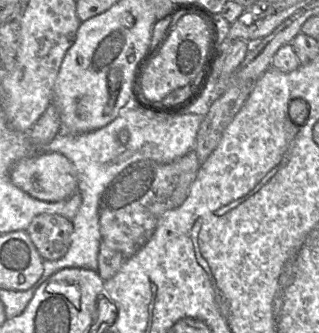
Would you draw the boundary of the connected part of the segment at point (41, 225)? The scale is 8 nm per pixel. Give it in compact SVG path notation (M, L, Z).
M40 214L26 231L44 260L59 260L69 249L73 224L58 214Z

